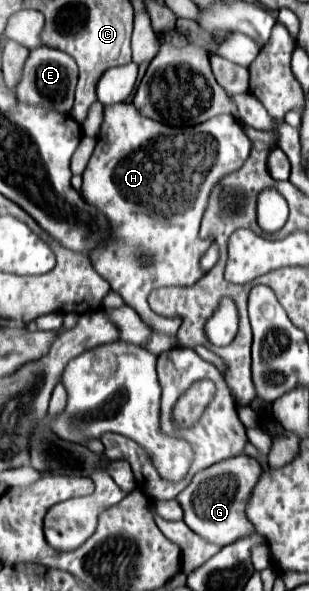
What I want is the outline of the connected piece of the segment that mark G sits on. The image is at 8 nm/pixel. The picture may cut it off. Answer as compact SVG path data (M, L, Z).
M238 455L226 461L220 461L200 473L194 475L192 483L176 497L180 507L184 509L184 523L204 537L206 541L226 547L250 533L254 533L254 525L246 519L244 507L248 501L248 495L252 487L256 485L258 477L262 473L262 467L256 459Z

